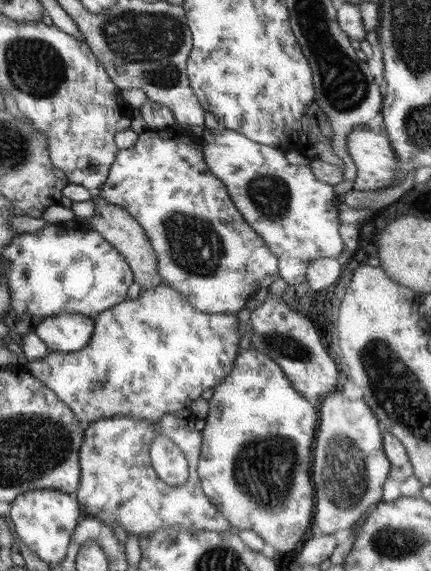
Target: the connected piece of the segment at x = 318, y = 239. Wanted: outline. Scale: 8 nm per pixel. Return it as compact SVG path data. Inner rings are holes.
M224 127L203 130L204 162L229 192L242 218L278 257L278 274L296 287L306 281L307 268L320 258L345 259L340 237L339 204L335 185L316 178L309 165L290 164L285 151L246 138Z

